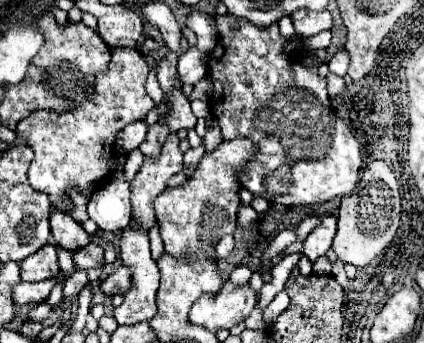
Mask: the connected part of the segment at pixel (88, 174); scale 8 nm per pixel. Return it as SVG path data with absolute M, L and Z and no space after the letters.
M112 48L108 68L94 78L92 98L68 112L36 110L18 122L16 134L26 138L26 146L34 152L28 168L30 186L44 192L54 210L68 212L72 208L70 188L90 196L112 176L110 158L104 158L104 144L112 144L126 124L142 120L154 108L154 100L144 88L148 72L150 68L136 48Z

